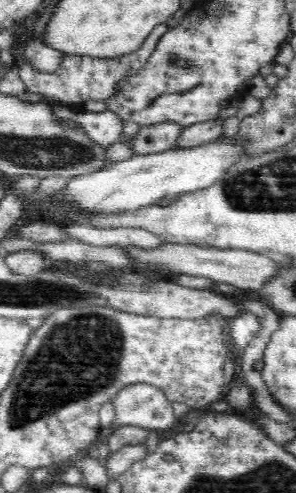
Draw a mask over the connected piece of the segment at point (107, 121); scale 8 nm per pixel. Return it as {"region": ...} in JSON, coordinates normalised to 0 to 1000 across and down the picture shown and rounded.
{"region":[[[179,213],[182,231],[206,243],[267,249],[280,270],[334,296],[368,298],[412,284],[416,249],[402,233],[348,227],[247,227],[226,215]]]}

